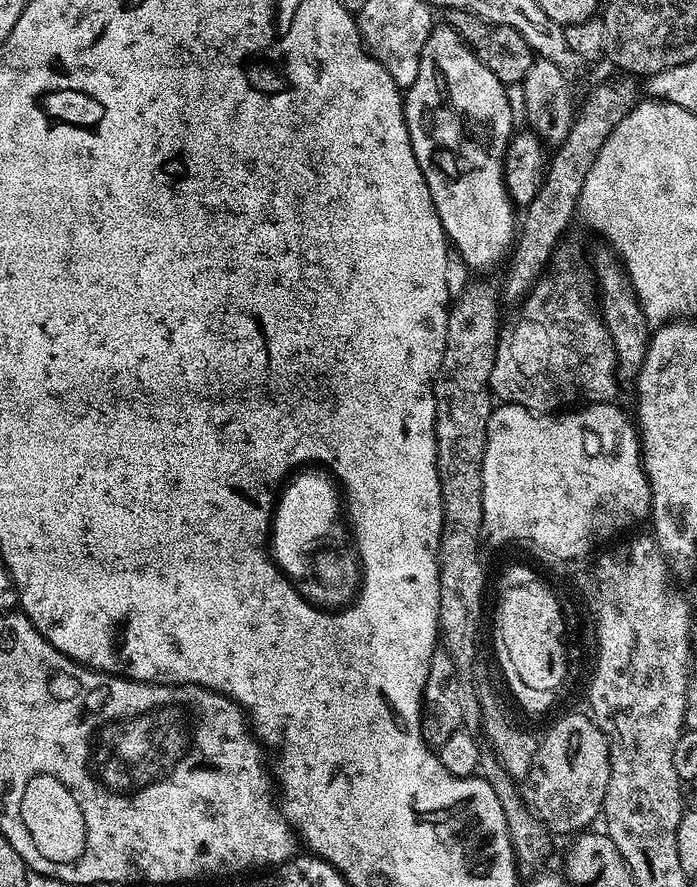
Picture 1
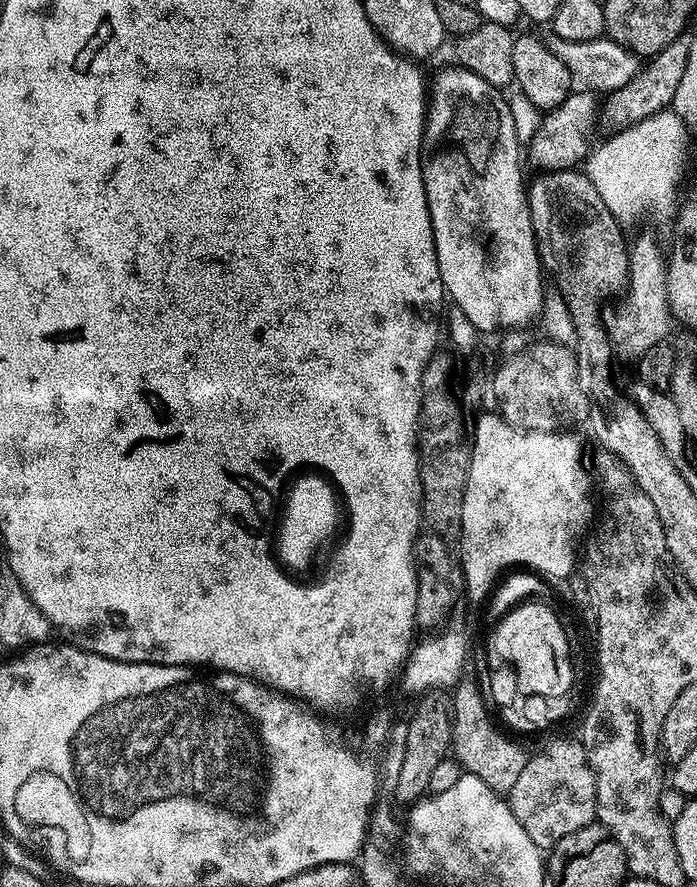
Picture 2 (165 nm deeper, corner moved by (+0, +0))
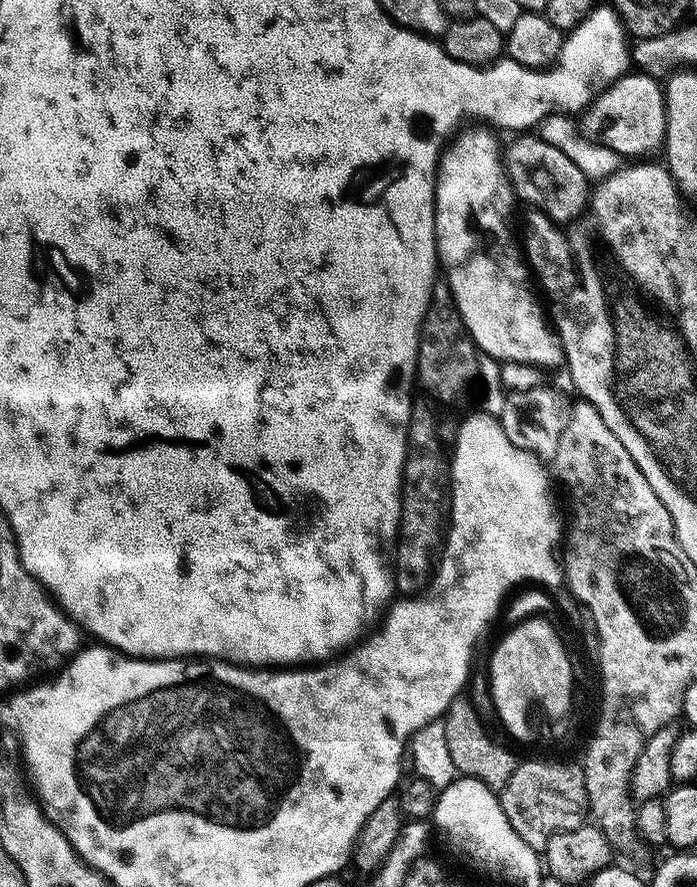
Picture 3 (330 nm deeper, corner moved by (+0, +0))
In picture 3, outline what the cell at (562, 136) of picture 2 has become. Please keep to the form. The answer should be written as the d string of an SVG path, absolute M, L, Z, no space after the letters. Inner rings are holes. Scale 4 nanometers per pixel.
M625 74L614 81L609 88L597 95L583 113L583 127L587 135L598 138L616 152L617 157L648 158L651 152L659 153L664 147L666 134L666 110L664 89L655 76Z

